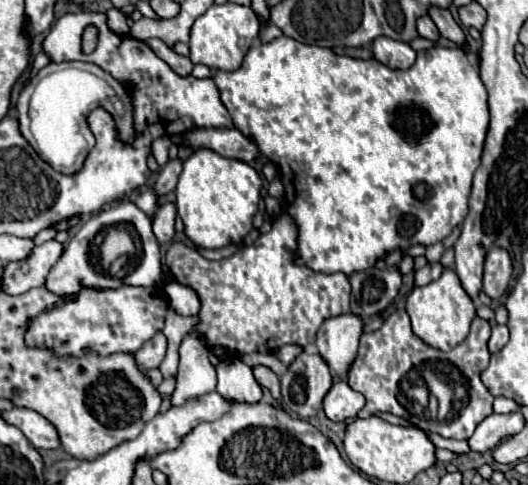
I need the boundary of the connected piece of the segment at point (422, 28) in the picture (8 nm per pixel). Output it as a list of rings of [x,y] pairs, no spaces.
[[[421,16],[419,20],[417,20],[417,32],[419,32],[419,36],[423,36],[423,38],[429,38],[429,40],[439,40],[439,30],[437,30],[437,26],[433,24],[433,20],[429,18],[429,16]]]

